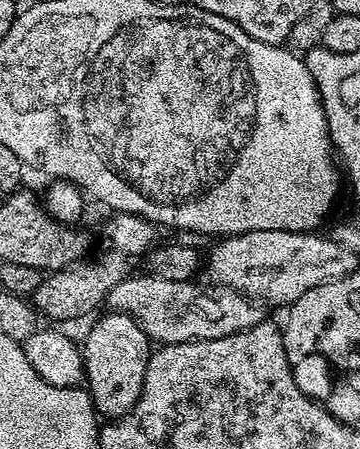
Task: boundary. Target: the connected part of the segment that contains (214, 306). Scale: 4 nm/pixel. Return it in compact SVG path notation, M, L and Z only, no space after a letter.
M131 275L112 287L105 304L113 312L128 315L146 332L151 342L159 346L224 339L224 335L236 335L248 327L256 327L264 319L263 306L240 293L219 292L217 297L209 288L201 289L190 281L160 279L153 275Z

